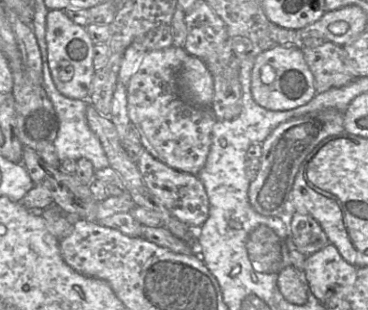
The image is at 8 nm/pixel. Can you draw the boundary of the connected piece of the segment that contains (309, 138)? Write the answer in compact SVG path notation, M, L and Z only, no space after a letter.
M323 109L307 113L303 116L292 118L281 123L262 143L262 154L259 158L260 168L255 179L250 181L248 198L252 208L260 215L266 217L282 217L284 211L291 208L291 191L305 158L324 139L344 132L344 111L336 109Z

